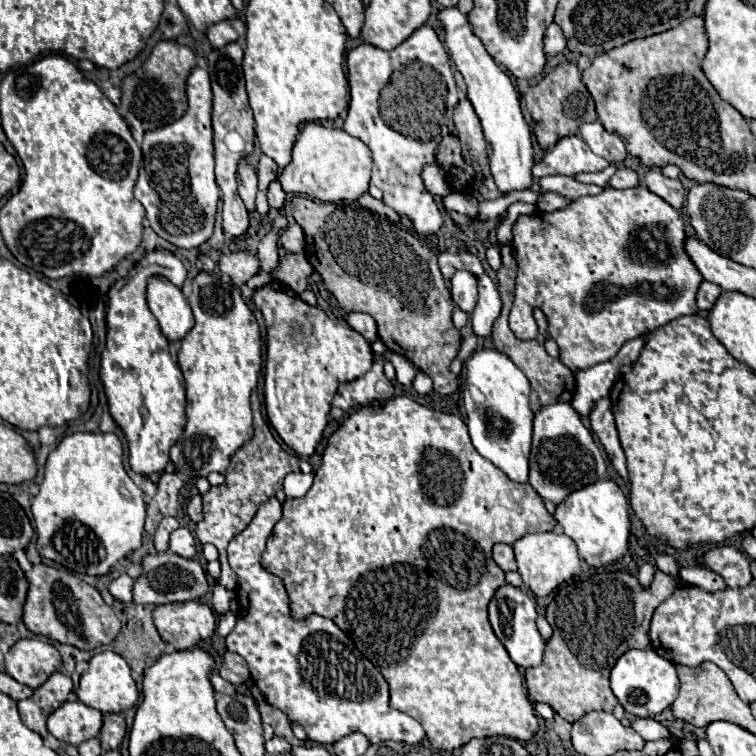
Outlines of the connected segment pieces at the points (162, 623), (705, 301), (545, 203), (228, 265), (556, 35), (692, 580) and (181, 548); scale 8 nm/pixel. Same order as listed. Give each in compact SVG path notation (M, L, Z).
M202 602L162 604L154 608L152 616L162 640L172 644L176 650L194 648L216 630L214 612Z
M702 282L700 288L698 288L698 296L696 296L696 302L698 302L698 308L700 310L710 310L714 306L714 302L718 300L718 296L722 294L722 288L712 284L712 282Z
M542 192L538 196L538 202L536 202L536 208L542 210L542 212L554 212L554 210L560 210L566 206L566 196L560 196L556 192Z
M230 252L220 258L218 268L222 274L230 276L234 286L240 288L260 270L260 264L258 264L258 258L248 252Z
M550 24L546 30L546 36L544 36L544 52L548 56L556 56L562 50L566 50L566 40L564 40L560 28L556 24Z
M680 568L680 578L688 584L704 588L706 592L720 592L728 588L726 582L716 572L706 568Z
M176 528L170 532L170 550L184 558L194 558L196 554L196 538L188 528Z

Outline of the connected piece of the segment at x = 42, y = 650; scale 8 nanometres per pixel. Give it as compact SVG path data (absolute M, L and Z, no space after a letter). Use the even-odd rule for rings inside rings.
M40 638L18 640L6 654L6 672L20 684L38 688L48 676L60 670L58 650Z

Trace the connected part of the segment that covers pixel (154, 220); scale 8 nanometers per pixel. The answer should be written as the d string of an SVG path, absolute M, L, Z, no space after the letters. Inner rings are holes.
M194 68L188 76L188 110L186 114L158 130L150 130L144 134L142 142L142 154L144 154L144 172L140 172L140 178L134 186L136 200L144 206L146 218L152 226L152 230L172 242L178 248L198 248L212 236L216 208L220 200L220 190L216 188L214 180L214 146L213 129L210 116L212 116L212 90L210 90L210 78L208 72L202 68Z

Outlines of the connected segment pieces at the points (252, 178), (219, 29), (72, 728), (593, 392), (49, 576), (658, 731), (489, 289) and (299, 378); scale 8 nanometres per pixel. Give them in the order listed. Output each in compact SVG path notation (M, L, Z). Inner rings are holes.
M242 160L240 162L240 168L238 168L238 194L240 198L244 200L244 206L248 212L254 212L254 198L256 198L256 192L258 192L258 180L256 180L256 172L254 168L250 166L248 160Z
M234 18L234 20L224 20L224 22L218 22L218 24L212 24L206 32L210 44L214 48L222 48L230 42L238 42L242 36L244 36L246 28L244 28L244 22Z
M64 702L48 718L48 732L60 742L78 746L100 734L102 714L82 702Z
M614 358L610 362L597 364L587 370L576 372L576 392L572 400L572 408L582 416L588 418L594 410L596 402L604 396L608 396L612 384L618 378L618 366L620 360Z
M36 564L26 574L28 578L28 598L24 604L24 624L30 632L56 640L60 644L70 644L80 650L94 650L98 646L110 644L120 632L120 620L94 586L76 578L70 572Z
M638 718L636 722L632 722L632 728L644 738L644 740L660 740L664 736L670 736L670 732L656 722L654 718Z
M486 274L480 276L478 284L480 284L480 296L478 296L478 304L472 312L472 332L478 338L488 338L492 324L500 316L502 300L498 294L496 282L490 276L486 276Z
M272 280L256 288L254 306L266 322L266 368L264 406L267 419L298 456L314 454L328 424L330 402L342 382L356 380L372 368L372 348L350 326L326 316L318 306L308 306L286 284Z

